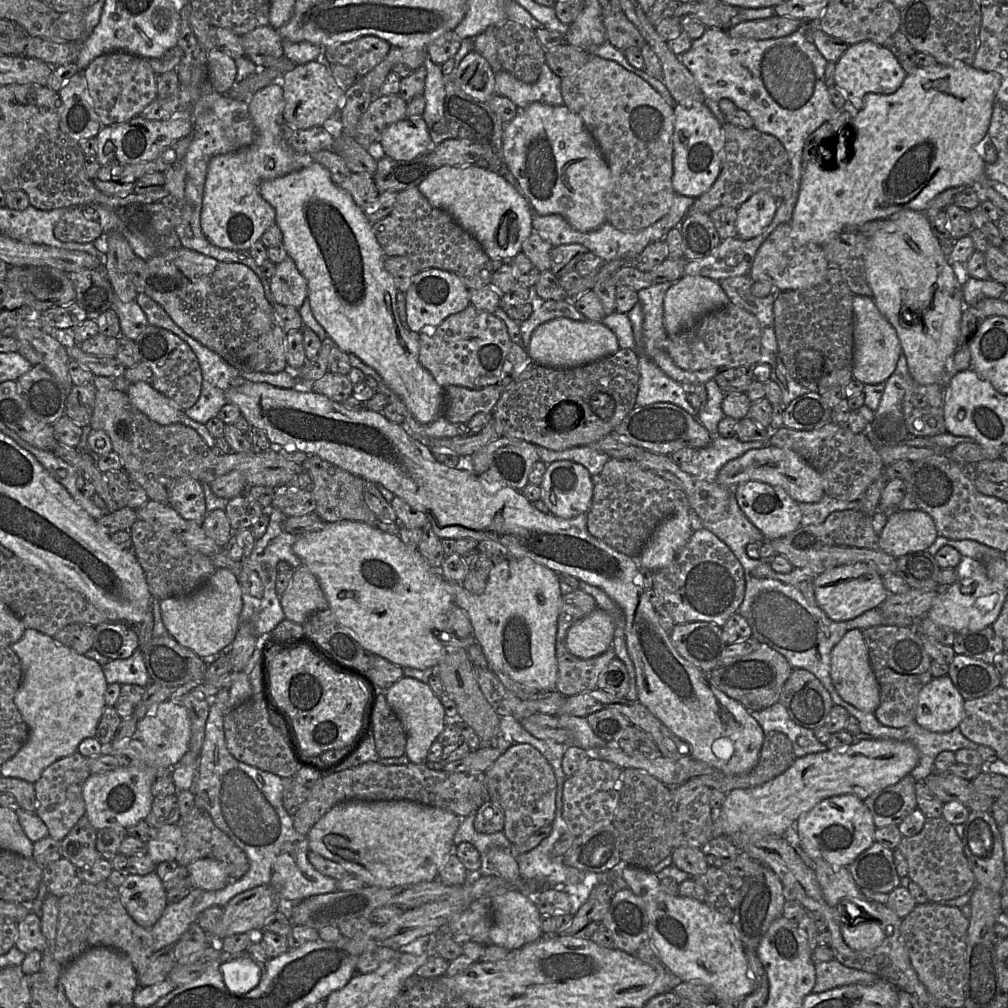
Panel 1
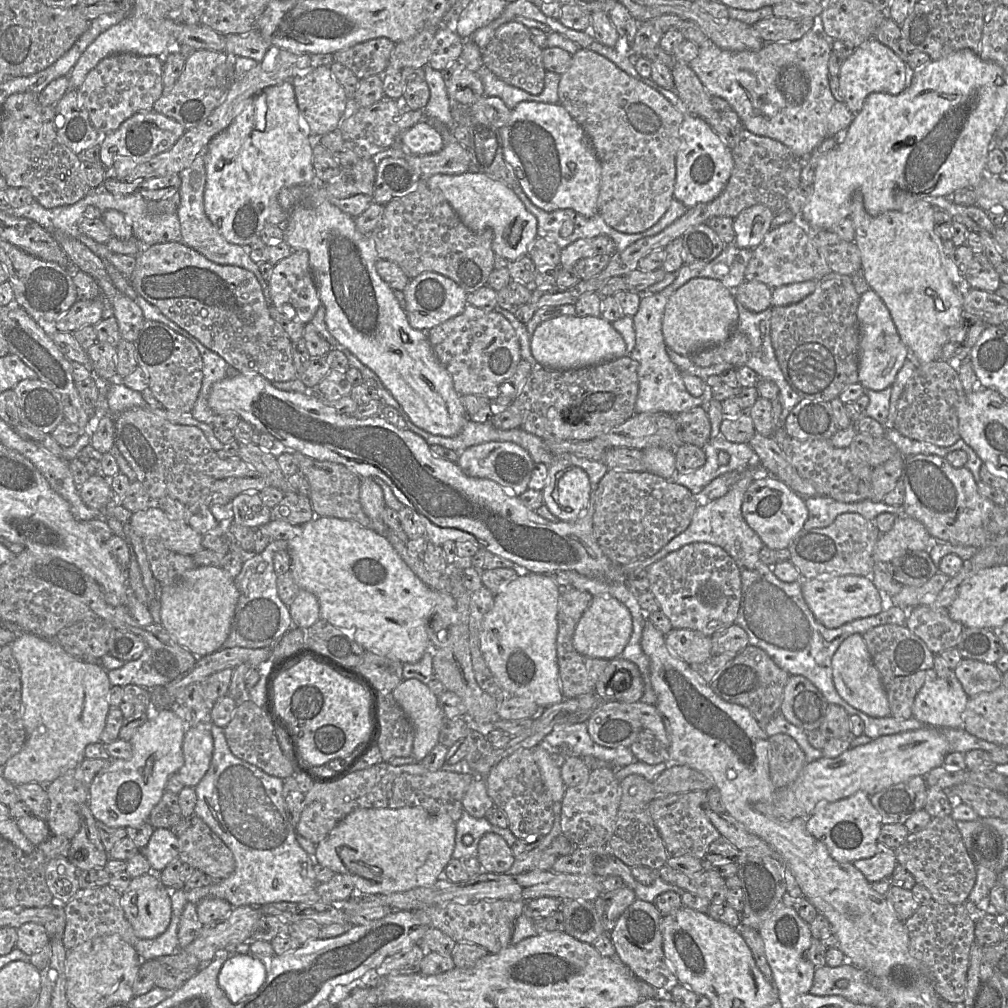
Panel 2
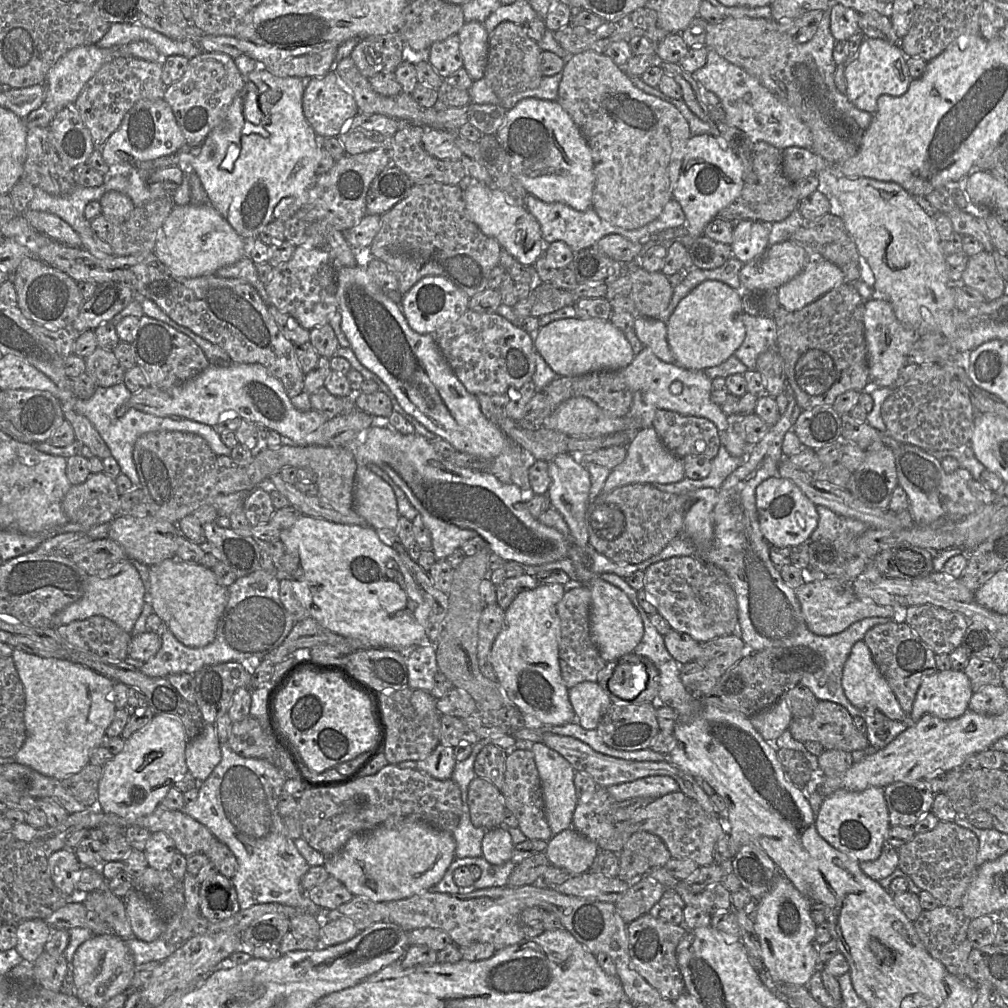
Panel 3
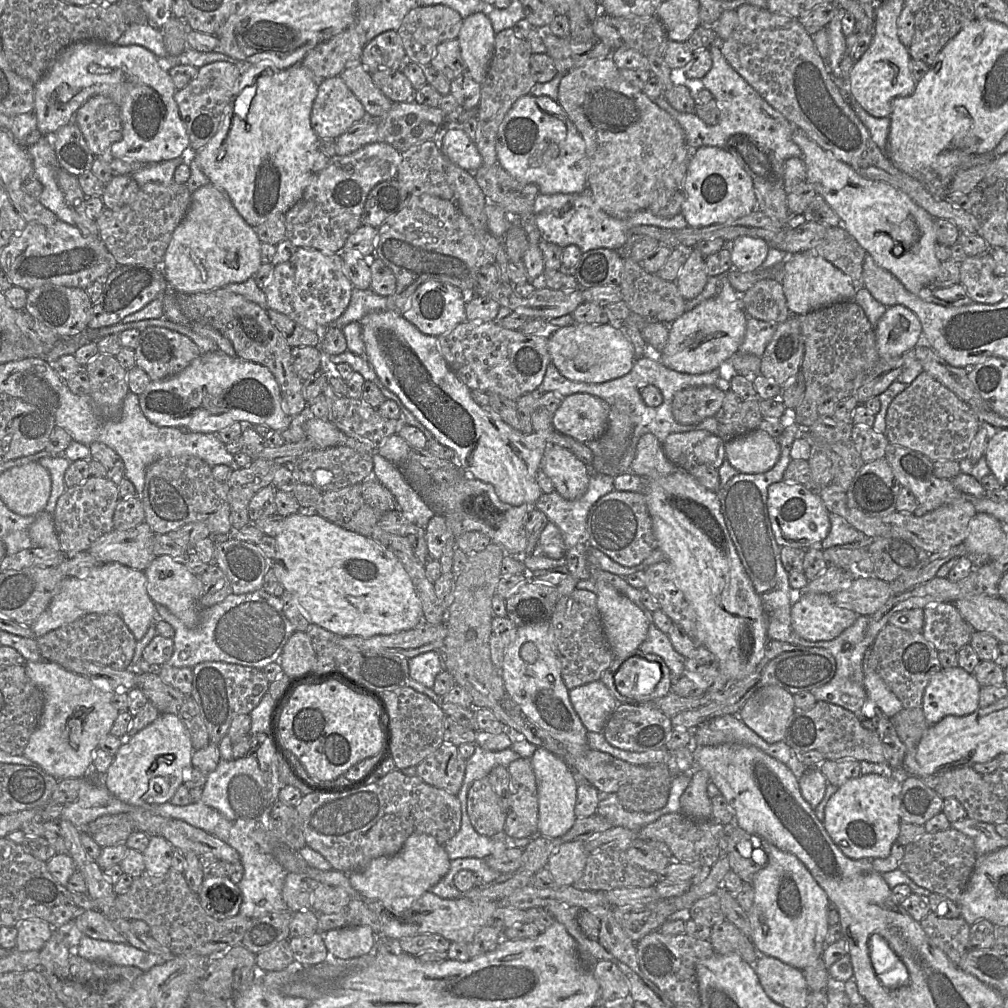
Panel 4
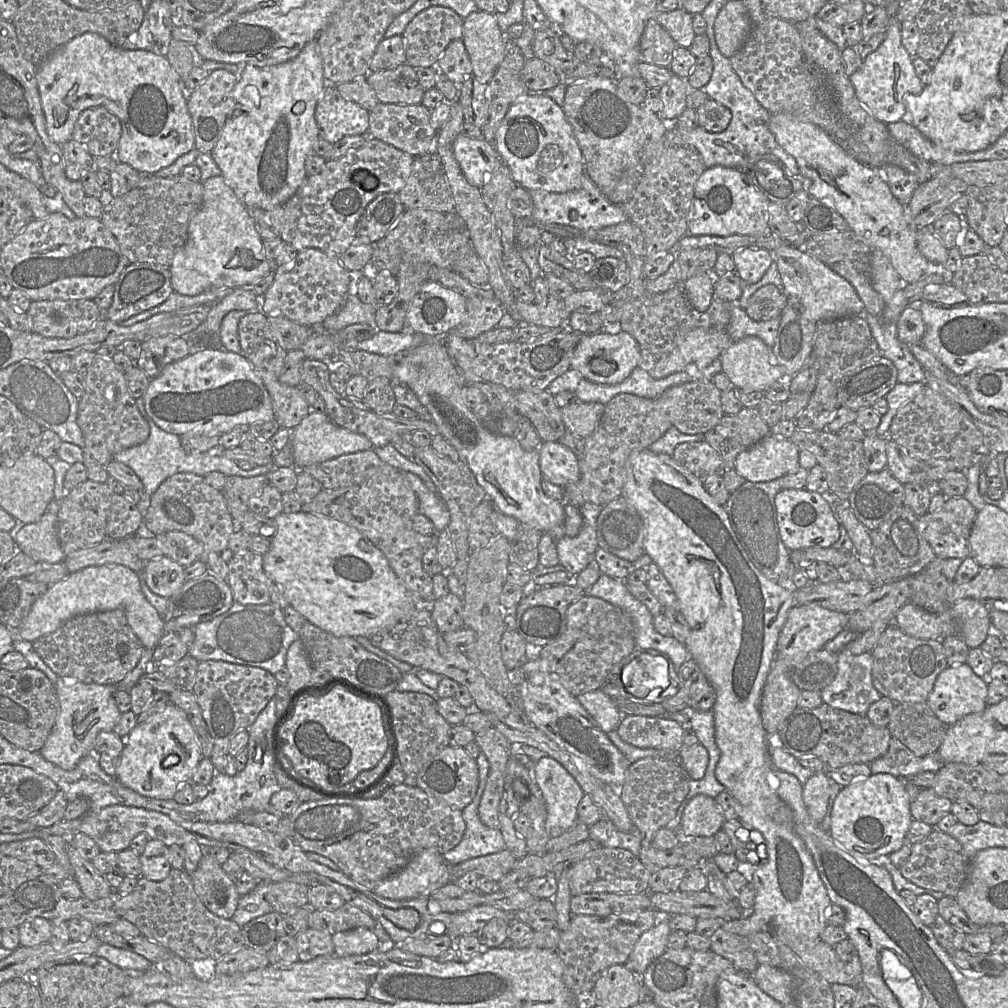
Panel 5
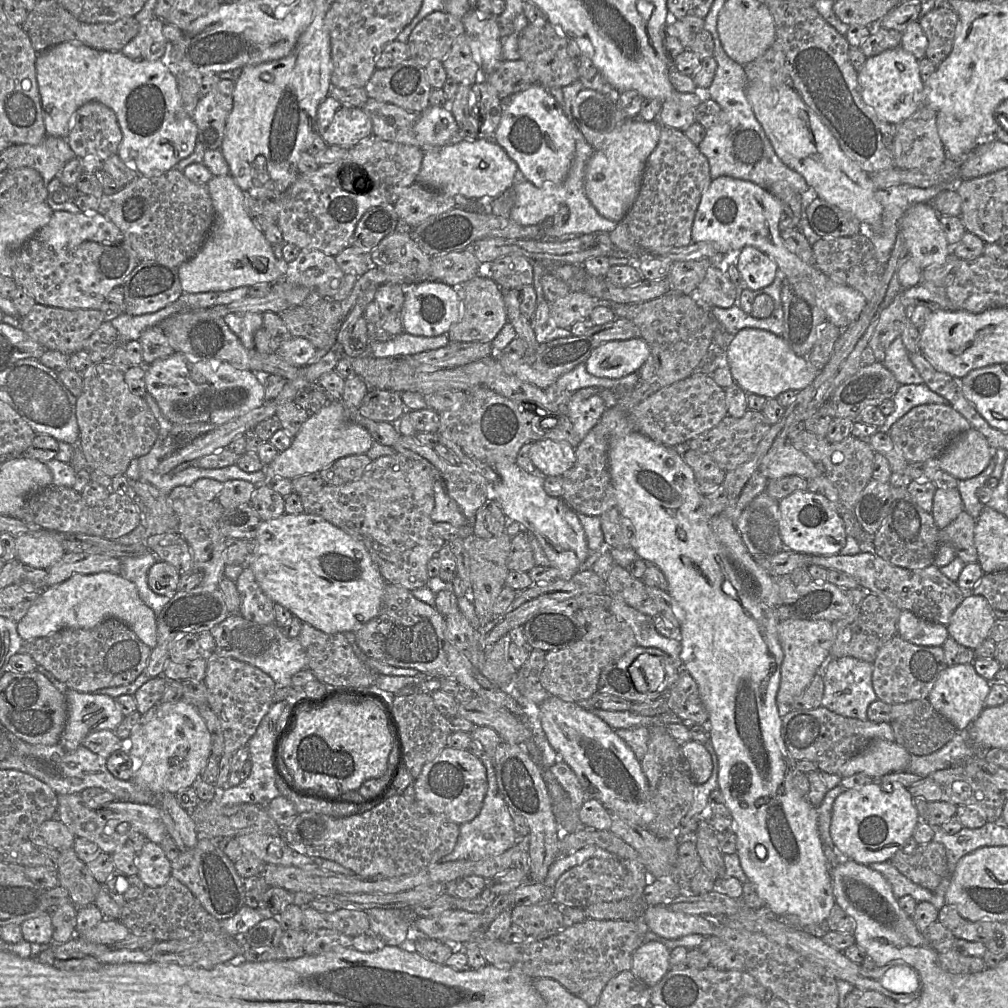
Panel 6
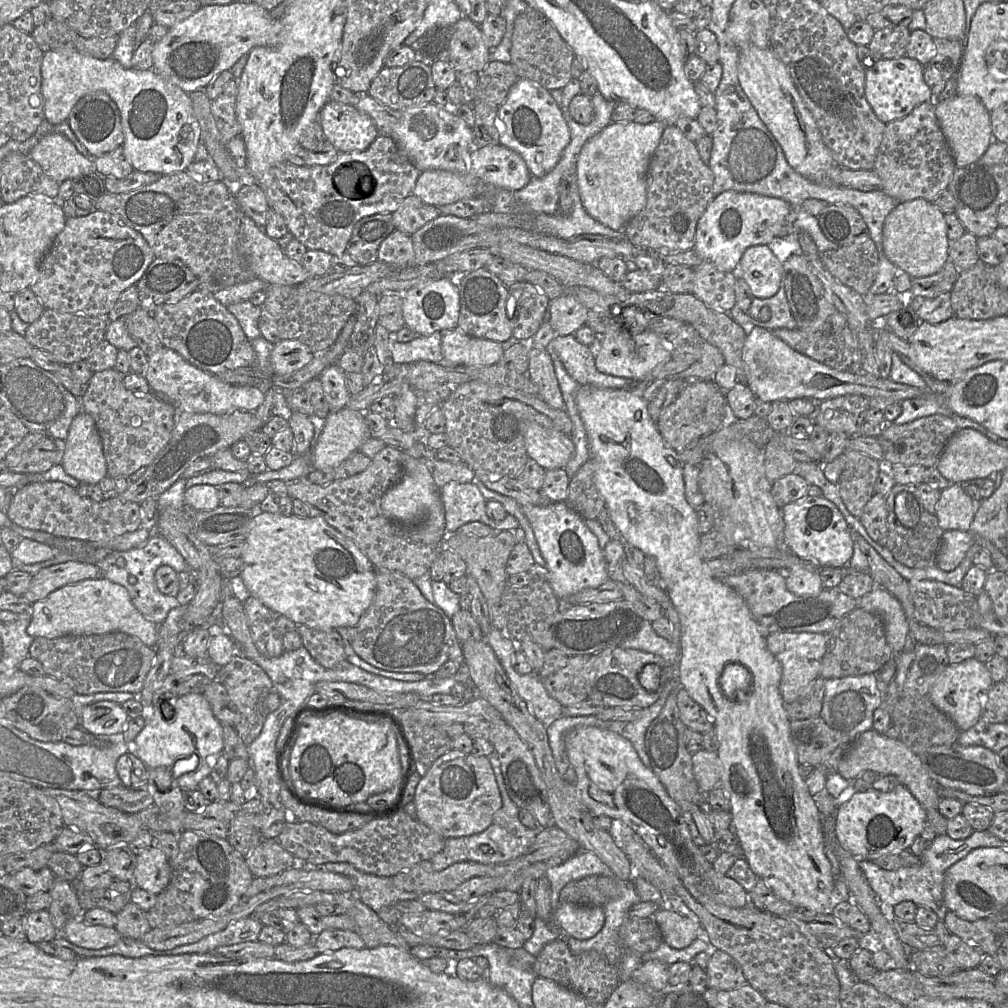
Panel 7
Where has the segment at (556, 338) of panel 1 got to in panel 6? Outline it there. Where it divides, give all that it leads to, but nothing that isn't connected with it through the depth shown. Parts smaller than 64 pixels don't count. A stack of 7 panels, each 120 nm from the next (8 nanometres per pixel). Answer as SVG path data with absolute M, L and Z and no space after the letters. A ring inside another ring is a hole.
M641 338L613 340L595 348L585 361L589 374L619 379L635 373L650 358L650 348Z

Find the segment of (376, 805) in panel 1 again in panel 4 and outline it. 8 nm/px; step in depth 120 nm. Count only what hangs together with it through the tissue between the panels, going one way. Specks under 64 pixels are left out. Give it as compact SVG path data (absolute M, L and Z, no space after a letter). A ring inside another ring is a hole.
M413 833L396 854L375 858L364 869L349 873L348 877L352 887L366 901L419 897L446 875L450 862L444 845L433 836Z

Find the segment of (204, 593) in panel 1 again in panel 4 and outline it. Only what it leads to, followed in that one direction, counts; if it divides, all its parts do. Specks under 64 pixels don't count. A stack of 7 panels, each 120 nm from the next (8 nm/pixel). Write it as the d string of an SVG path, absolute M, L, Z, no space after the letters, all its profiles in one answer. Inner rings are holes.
M168 555L155 557L144 573L147 578L147 593L151 600L165 606L186 627L196 628L200 623L200 609L197 606L199 595L198 577L190 573L184 563Z

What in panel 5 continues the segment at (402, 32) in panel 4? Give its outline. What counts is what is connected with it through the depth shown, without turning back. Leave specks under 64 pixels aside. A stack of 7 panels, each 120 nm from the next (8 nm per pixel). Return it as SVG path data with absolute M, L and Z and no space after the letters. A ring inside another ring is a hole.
M431 6L418 13L406 26L403 34L406 63L413 68L436 67L436 64L447 46L454 40L463 37L464 19L451 8Z

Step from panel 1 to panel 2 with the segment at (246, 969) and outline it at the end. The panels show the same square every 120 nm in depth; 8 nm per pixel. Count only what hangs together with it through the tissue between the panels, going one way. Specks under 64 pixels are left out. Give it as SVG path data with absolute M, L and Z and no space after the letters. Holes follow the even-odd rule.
M253 955L228 957L219 972L218 984L232 1003L256 993L265 982L264 964Z

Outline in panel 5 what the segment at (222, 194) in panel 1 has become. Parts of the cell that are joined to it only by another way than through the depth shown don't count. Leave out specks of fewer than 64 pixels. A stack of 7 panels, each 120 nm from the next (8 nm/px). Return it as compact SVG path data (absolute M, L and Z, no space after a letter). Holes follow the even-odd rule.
M316 39L308 42L295 58L286 62L265 67L248 64L241 68L232 90L231 107L225 124L210 154L221 170L225 182L247 208L270 210L283 206L308 177L305 162L313 153L314 142L319 139L315 108L328 83L323 75L323 64Z

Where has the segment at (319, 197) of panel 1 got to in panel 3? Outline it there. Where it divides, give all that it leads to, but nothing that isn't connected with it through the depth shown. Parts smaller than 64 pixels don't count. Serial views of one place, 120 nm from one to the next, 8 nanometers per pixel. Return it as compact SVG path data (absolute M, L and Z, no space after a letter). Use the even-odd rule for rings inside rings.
M369 248L353 249L353 252L357 264L354 267L338 267L336 272L336 297L338 311L341 314L341 329L350 343L350 349L365 368L382 380L406 413L427 430L450 443L456 451L474 455L488 462L491 474L502 483L511 484L513 469L527 464L528 459L532 459L533 456L482 414L477 397L469 393L455 376L434 336L418 334L409 327L400 305L390 300L368 274L367 264L371 256Z

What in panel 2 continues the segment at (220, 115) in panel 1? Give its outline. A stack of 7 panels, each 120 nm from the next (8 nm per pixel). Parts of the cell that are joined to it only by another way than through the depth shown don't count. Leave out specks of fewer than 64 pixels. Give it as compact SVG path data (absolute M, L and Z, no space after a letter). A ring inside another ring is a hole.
M207 149L200 151L193 162L179 173L181 186L179 189L180 203L177 214L180 222L180 232L182 235L181 242L201 253L205 258L216 264L238 266L252 272L262 287L267 305L274 305L269 301L266 288L264 288L264 286L268 286L268 282L264 283L262 281L262 275L257 273L257 271L260 271L258 264L254 262L249 255L249 246L240 246L227 242L205 213L204 190L206 184L206 153Z

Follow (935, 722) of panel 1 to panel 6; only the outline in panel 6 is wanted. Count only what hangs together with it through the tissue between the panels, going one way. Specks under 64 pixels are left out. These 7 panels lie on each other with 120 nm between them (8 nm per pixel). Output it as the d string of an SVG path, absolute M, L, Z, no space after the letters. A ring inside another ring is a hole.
M973 663L958 664L948 666L941 672L927 699L958 731L967 732L971 723L986 707L985 701L990 689L991 683L976 672Z

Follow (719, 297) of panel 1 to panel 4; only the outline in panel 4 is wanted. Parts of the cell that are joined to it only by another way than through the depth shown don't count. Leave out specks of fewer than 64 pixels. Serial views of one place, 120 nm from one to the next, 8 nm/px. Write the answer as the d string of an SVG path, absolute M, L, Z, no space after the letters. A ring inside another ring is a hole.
M710 298L669 325L669 338L660 353L660 362L681 373L702 374L726 365L738 352L746 332L746 311L742 301L724 302Z

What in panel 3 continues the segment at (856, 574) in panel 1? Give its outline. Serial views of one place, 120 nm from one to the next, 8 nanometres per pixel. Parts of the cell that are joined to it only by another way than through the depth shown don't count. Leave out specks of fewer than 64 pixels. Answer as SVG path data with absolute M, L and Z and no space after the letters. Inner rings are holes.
M825 577L804 583L796 590L802 615L808 629L819 636L832 636L841 633L853 623L869 617L887 617L893 619L895 610L891 606L880 606L858 598L851 582L835 577Z

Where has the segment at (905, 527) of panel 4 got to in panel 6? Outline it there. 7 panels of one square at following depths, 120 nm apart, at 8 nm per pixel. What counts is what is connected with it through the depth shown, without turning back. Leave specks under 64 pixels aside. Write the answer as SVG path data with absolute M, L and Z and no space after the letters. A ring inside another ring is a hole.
M963 510L948 526L939 530L939 544L950 543L965 564L978 561L977 549L974 544L976 520Z

